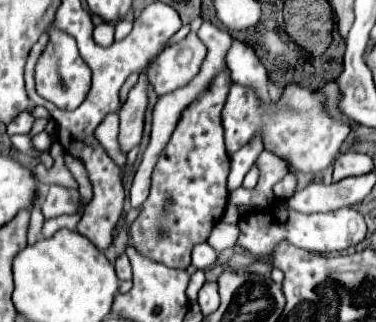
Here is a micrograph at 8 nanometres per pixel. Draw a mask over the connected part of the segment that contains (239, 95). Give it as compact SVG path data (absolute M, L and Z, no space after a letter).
M232 84L228 100L222 110L222 126L224 126L228 154L234 154L244 144L248 144L256 130L264 130L266 150L276 152L278 156L282 156L302 172L324 170L334 160L342 142L350 134L350 126L340 124L324 114L318 94L294 84L286 85L279 102L270 106L258 104L252 90Z

